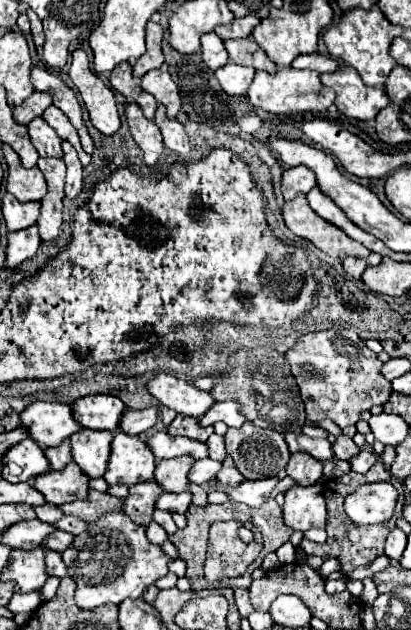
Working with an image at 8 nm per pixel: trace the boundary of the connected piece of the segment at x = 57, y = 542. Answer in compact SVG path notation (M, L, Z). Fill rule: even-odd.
M56 531L54 537L48 537L46 539L46 549L52 549L52 551L62 553L62 551L66 551L72 545L72 539L74 539L74 535L70 535L66 531Z

